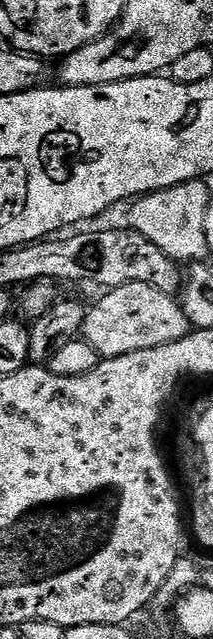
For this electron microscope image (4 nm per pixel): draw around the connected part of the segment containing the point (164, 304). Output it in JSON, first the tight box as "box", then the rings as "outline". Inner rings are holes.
{"box":[82,283,193,358],"outline":[[[129,283],[104,292],[104,297],[87,310],[82,340],[99,352],[100,358],[120,357],[149,347],[161,347],[179,341],[193,326],[182,304],[172,294],[157,291],[145,283]]]}

